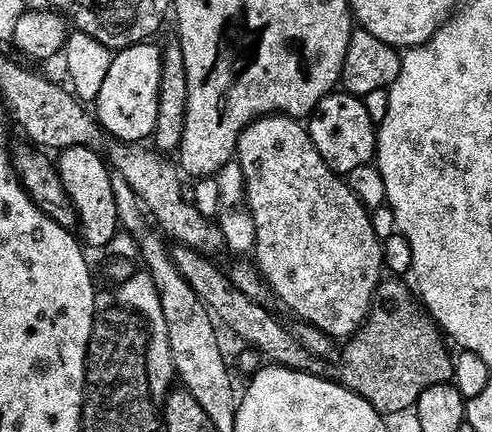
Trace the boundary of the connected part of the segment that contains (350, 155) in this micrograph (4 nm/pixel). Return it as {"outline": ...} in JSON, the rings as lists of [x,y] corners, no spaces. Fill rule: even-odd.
{"outline":[[[333,91],[316,104],[306,121],[306,128],[318,155],[328,164],[335,173],[349,175],[355,169],[371,162],[376,155],[377,126],[372,125],[372,117],[363,105],[359,96],[351,92]]]}

